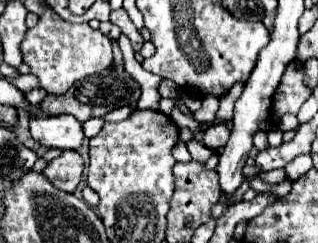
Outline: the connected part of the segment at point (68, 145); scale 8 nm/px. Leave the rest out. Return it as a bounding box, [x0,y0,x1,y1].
[30,116,84,150]

